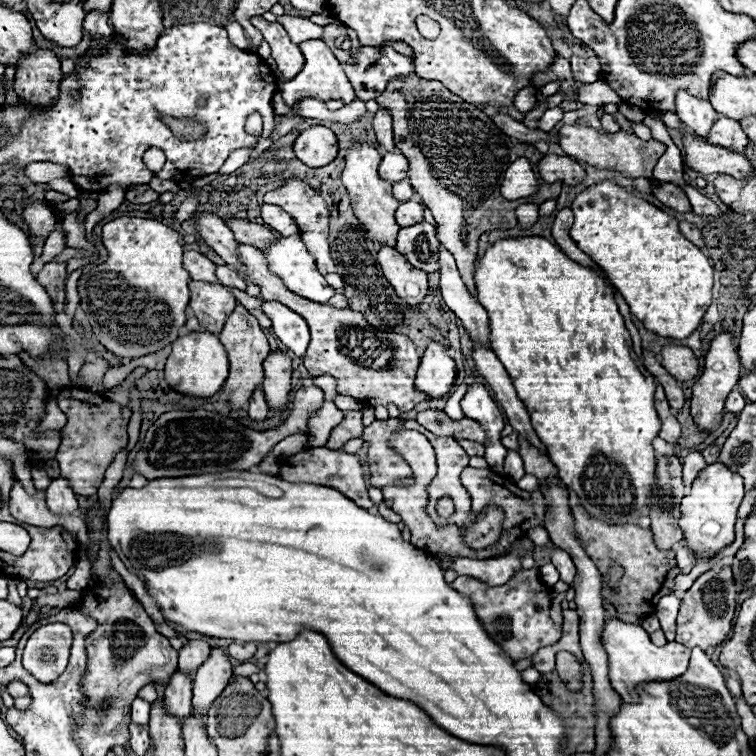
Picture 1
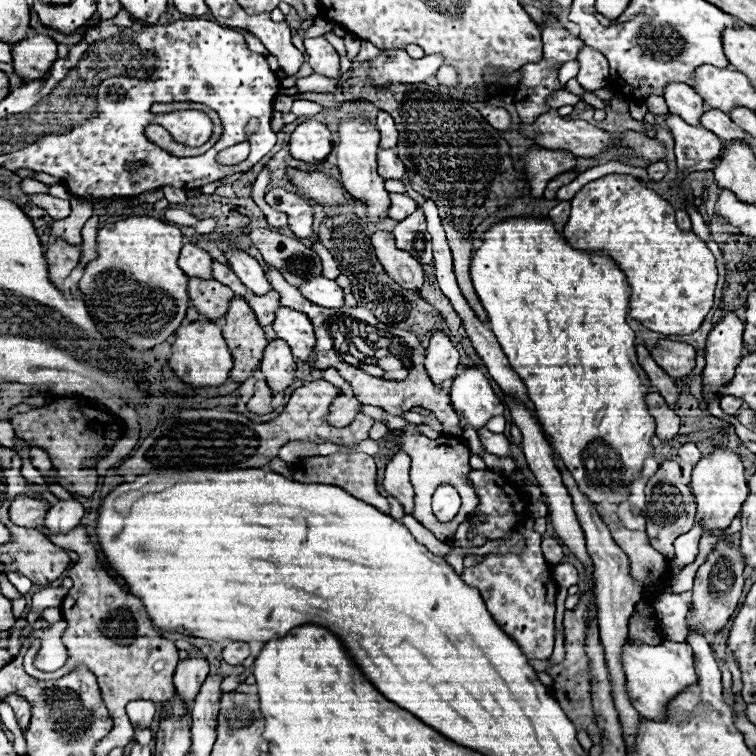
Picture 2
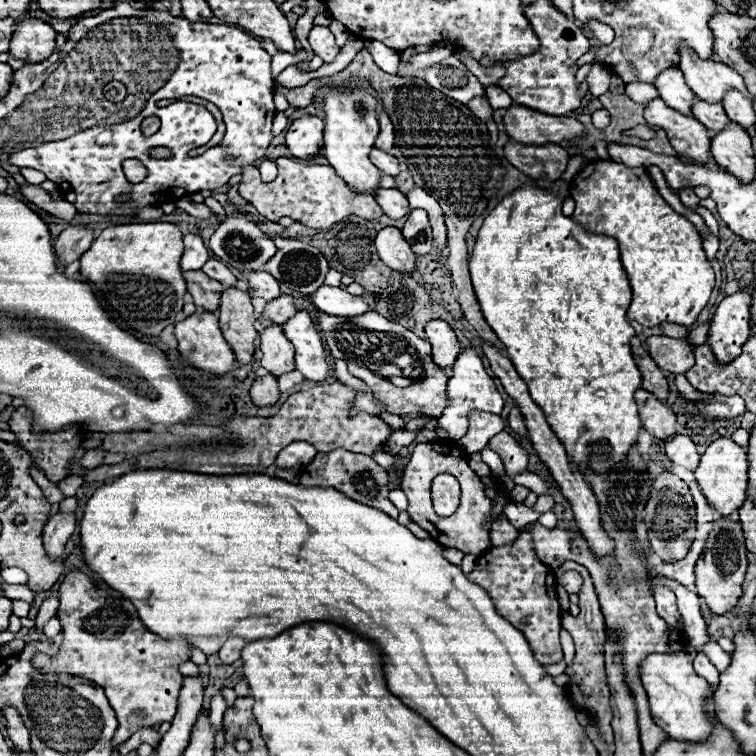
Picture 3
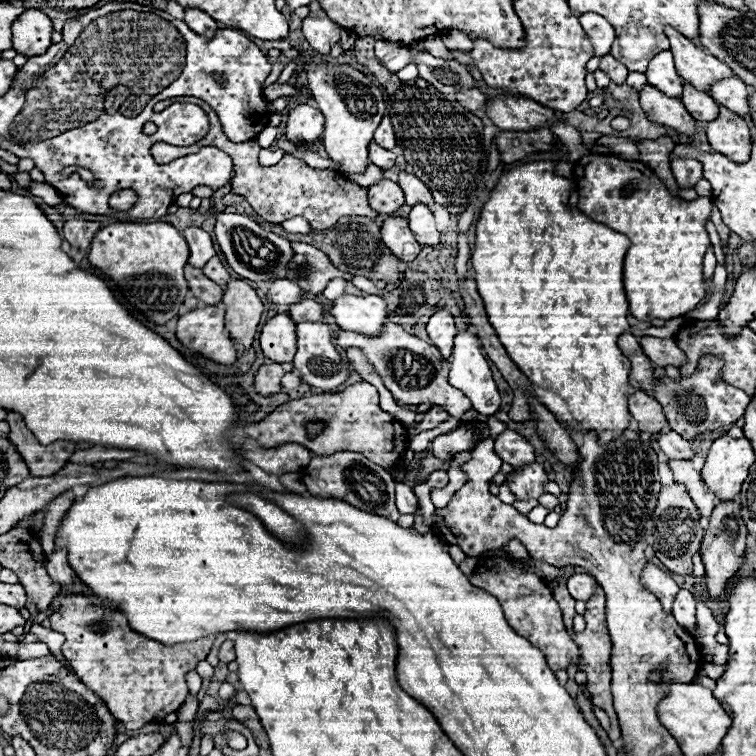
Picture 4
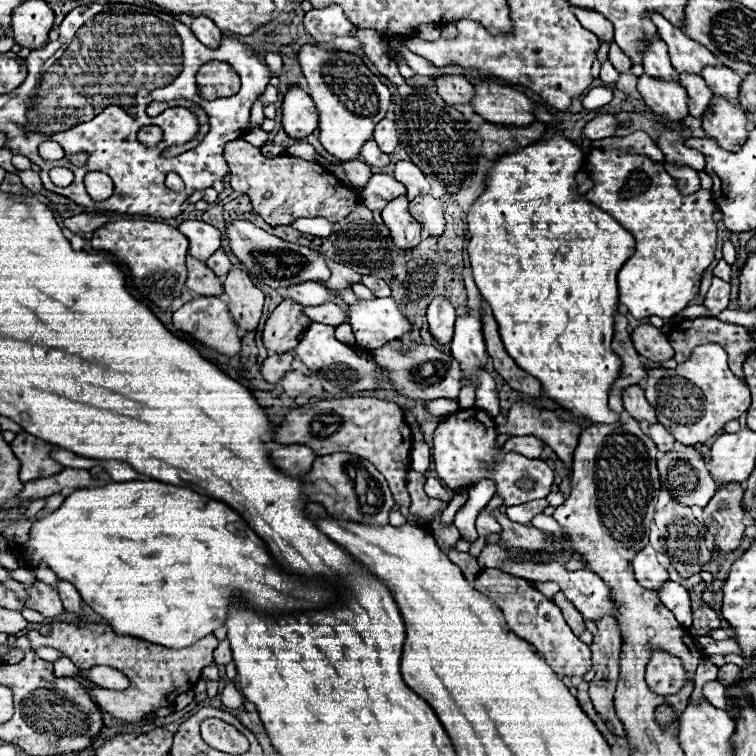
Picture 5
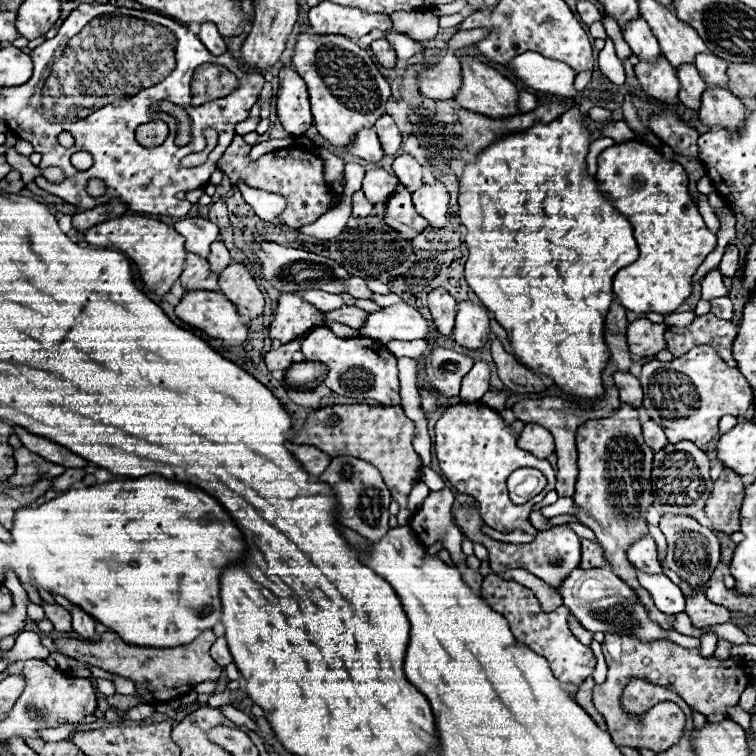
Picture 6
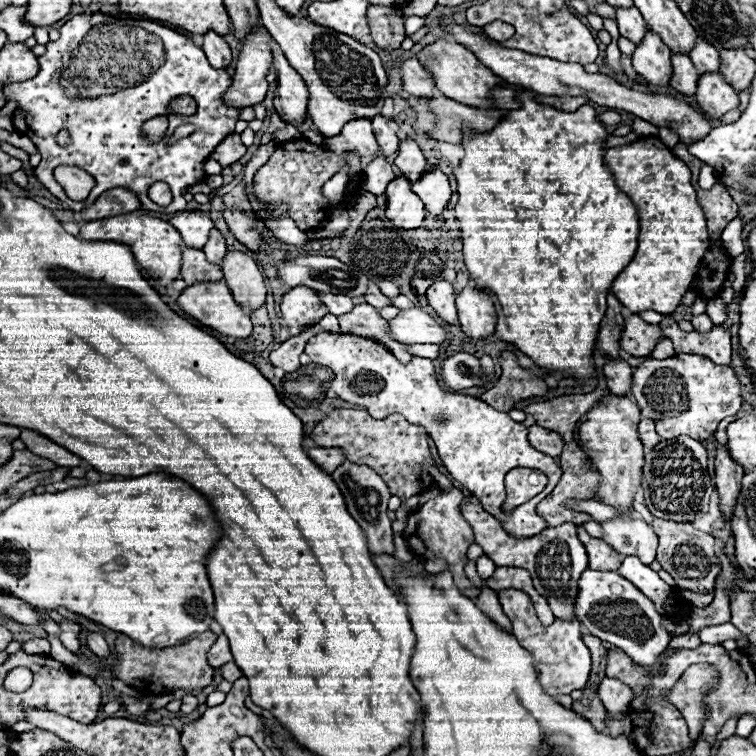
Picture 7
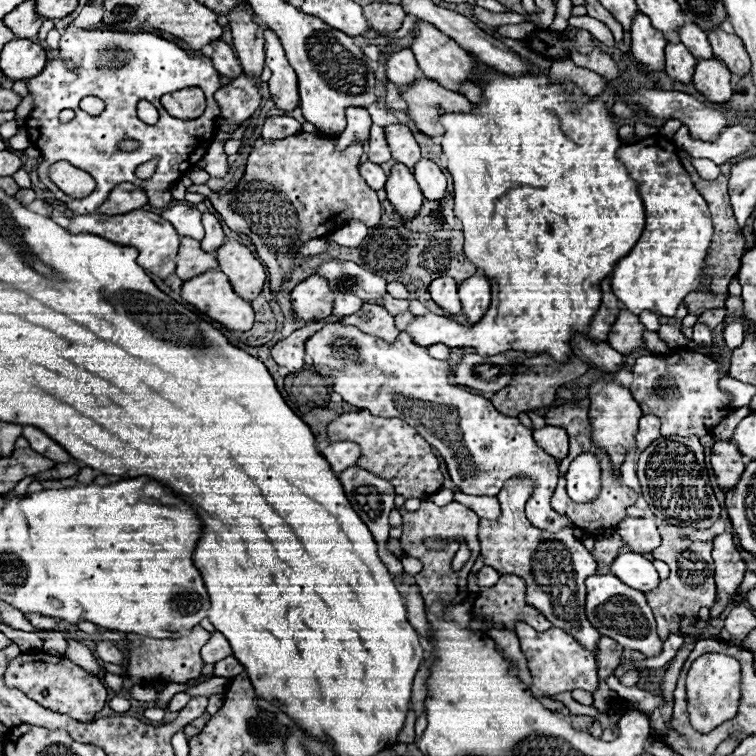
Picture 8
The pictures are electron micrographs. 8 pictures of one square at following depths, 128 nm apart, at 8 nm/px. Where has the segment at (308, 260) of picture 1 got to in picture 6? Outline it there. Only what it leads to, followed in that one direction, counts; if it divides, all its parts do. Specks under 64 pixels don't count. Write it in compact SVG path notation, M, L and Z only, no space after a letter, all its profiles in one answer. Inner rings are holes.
M406 302L368 314L364 330L360 330L362 338L372 338L380 344L388 344L390 340L424 340L428 334L428 322L414 306L408 306Z

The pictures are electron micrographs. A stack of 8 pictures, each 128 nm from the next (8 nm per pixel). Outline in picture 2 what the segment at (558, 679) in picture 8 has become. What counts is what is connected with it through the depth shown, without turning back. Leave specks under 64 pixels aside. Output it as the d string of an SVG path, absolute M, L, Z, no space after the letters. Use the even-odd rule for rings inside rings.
M526 518L518 532L524 536L524 550L522 552L506 552L506 554L488 554L482 564L474 568L466 568L462 578L470 586L476 586L490 610L490 614L520 642L524 654L532 660L546 660L552 656L554 650L554 612L556 612L556 594L558 584L546 564L540 540L542 534L534 532L534 520Z

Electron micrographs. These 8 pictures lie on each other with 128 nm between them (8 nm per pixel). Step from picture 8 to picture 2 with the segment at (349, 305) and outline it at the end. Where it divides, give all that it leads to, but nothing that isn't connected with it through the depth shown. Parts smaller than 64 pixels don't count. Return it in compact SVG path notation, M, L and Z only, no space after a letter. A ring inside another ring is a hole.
M226 250L224 252L230 268L236 272L236 276L242 280L242 284L254 292L254 294L266 294L272 290L270 282L264 276L264 268L260 266L258 260L254 260L250 254L240 252L240 250Z

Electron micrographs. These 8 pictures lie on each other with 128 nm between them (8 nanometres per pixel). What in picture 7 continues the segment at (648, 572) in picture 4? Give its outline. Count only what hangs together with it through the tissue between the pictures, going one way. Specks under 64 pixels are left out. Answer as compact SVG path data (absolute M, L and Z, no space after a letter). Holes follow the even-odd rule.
M614 518L602 524L604 540L618 552L618 554L636 554L640 560L652 564L658 548L658 536L654 534L652 526L642 518Z

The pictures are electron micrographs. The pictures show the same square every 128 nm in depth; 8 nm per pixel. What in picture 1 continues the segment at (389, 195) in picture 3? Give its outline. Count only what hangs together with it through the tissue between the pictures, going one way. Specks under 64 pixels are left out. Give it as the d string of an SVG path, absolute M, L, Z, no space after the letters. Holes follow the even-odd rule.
M406 200L406 202L400 202L398 210L396 210L396 222L400 226L412 226L412 222L422 222L424 216L422 216L422 206L414 200Z

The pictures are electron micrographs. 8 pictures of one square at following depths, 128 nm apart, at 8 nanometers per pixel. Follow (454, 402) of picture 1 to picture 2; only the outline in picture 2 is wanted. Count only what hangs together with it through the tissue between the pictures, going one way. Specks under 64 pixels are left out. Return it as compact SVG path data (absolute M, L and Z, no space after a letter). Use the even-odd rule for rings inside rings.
M466 428L462 434L462 438L466 442L471 454L481 455L486 451L482 451L482 445L480 443L477 430L475 428Z

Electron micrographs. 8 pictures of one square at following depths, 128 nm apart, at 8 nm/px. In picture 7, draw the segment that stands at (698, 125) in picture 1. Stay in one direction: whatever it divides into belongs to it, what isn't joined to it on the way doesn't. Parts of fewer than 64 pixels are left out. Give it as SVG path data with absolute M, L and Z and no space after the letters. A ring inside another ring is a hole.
M636 6L616 8L616 20L618 20L620 34L626 36L628 40L632 40L634 44L640 42L640 38L644 38L644 30L648 30L644 24L644 18Z

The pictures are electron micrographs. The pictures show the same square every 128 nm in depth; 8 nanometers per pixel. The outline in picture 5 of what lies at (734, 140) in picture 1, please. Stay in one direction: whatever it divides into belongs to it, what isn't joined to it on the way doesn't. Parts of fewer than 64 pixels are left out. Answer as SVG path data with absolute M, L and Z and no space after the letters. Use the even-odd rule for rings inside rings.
M682 72L680 74L680 84L688 92L688 110L690 110L690 114L692 116L704 114L704 110L708 108L708 98L712 98L712 92L708 90L706 82L702 80L702 76Z

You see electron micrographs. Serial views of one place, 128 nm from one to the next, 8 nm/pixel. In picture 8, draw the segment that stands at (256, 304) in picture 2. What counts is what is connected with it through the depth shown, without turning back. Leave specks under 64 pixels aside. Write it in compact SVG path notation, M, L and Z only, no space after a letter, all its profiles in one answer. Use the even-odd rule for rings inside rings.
M364 304L360 312L356 312L352 316L344 316L342 322L350 324L350 326L358 326L360 330L364 330L368 334L384 338L386 342L396 340L400 334L400 330L396 328L394 316L388 314L388 310L380 304Z

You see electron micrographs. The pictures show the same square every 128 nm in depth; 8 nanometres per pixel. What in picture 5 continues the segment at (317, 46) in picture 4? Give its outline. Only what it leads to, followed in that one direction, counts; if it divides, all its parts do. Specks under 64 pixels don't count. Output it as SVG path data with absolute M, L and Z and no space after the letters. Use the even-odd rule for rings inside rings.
M338 4L306 12L304 26L316 42L332 42L338 36L354 36L358 32L358 26L344 16L344 10Z

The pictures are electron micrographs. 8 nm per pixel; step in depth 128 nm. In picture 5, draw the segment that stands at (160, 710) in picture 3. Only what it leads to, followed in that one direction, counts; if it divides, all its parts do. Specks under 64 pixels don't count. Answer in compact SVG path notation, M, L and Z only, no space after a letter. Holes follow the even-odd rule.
M56 620L52 624L52 634L48 638L40 636L38 632L28 632L26 636L32 644L32 650L44 648L44 646L56 648L56 650L64 652L80 670L90 670L94 666L110 666L110 668L124 672L130 680L130 686L122 692L106 690L92 682L86 682L86 688L88 688L92 700L98 702L98 706L102 706L106 712L110 712L114 718L118 718L122 722L136 722L158 708L172 706L176 696L194 688L194 684L200 678L202 668L214 664L212 652L218 646L218 638L214 634L204 636L202 640L198 640L192 646L174 650L174 648L150 644L146 640L118 636L106 624L92 624L92 622L70 624L70 622L62 622L62 620Z

